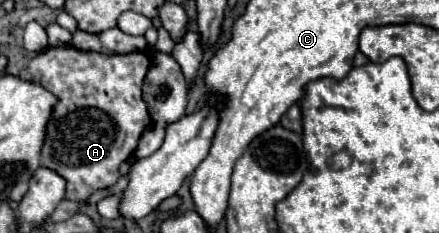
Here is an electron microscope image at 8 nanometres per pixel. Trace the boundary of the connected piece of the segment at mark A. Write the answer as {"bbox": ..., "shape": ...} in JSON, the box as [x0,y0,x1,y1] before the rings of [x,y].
{"bbox":[19,46,151,200],"shape":[[[65,46],[47,48],[19,74],[25,80],[43,84],[49,92],[59,84],[55,90],[59,102],[47,124],[41,160],[43,166],[67,180],[67,200],[87,200],[97,188],[119,180],[121,162],[133,154],[143,130],[151,124],[147,104],[141,96],[149,66],[151,58],[147,52],[97,54]]]}

